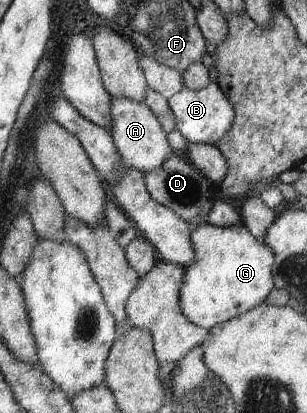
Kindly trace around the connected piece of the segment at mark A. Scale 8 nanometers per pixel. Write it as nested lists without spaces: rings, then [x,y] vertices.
[[[112,95],[110,101],[111,123],[109,133],[117,148],[121,160],[128,167],[139,170],[142,174],[155,171],[170,155],[174,154],[168,142],[167,134],[161,127],[154,113],[142,102],[136,102],[126,97]]]

